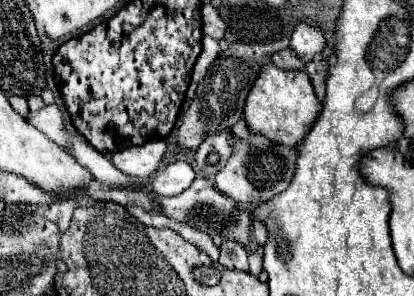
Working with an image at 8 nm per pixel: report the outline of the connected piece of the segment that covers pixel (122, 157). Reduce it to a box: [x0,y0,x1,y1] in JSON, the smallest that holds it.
[110,139,166,179]

